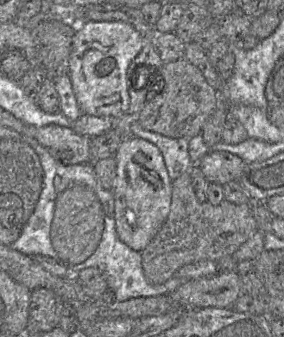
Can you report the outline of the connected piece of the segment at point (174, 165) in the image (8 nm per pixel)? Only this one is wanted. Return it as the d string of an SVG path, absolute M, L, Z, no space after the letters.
M136 117L130 126L130 135L154 144L161 152L168 175L172 181L188 173L193 164L189 152L187 138L169 138L158 133L147 131L141 127Z

